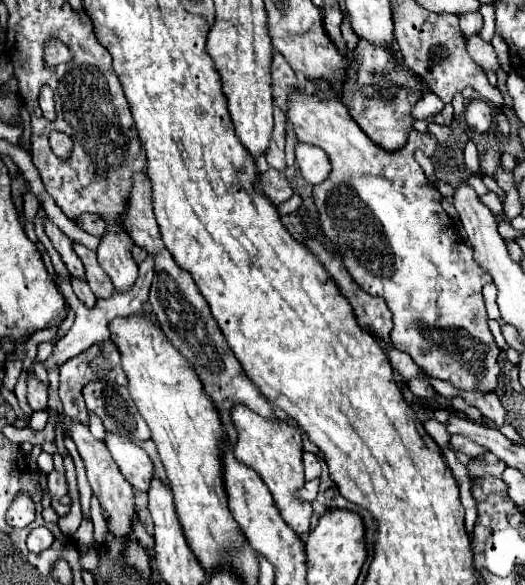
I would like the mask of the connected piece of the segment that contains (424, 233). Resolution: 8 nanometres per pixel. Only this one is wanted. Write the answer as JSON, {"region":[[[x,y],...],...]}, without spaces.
{"region":[[[295,91],[295,93],[291,95],[291,99],[289,99],[287,121],[293,125],[293,129],[295,129],[295,133],[297,133],[297,139],[299,139],[301,143],[321,147],[321,149],[327,153],[327,157],[329,157],[329,161],[331,161],[331,165],[333,165],[333,171],[331,171],[331,175],[327,177],[327,181],[323,181],[321,185],[313,187],[313,201],[315,201],[315,207],[317,207],[319,233],[321,233],[327,241],[331,241],[335,247],[339,247],[341,259],[343,259],[343,263],[345,263],[345,267],[347,267],[347,271],[349,271],[349,275],[351,275],[367,293],[371,293],[371,295],[383,295],[383,297],[385,297],[385,303],[387,303],[387,307],[391,309],[391,313],[393,313],[393,323],[395,323],[395,327],[393,327],[393,331],[391,331],[391,343],[393,343],[399,351],[409,353],[409,355],[413,357],[413,361],[415,361],[429,377],[443,379],[443,381],[451,383],[455,389],[461,389],[461,391],[481,391],[481,393],[495,391],[497,379],[499,379],[499,373],[501,373],[499,363],[497,363],[499,347],[497,347],[497,343],[495,343],[495,339],[493,339],[493,335],[491,335],[491,331],[489,331],[489,325],[487,325],[489,317],[487,317],[485,303],[483,303],[483,295],[481,295],[483,285],[493,283],[493,279],[491,279],[491,275],[489,275],[485,269],[481,269],[481,267],[475,263],[475,259],[473,259],[473,249],[465,245],[465,241],[459,237],[457,225],[451,221],[451,217],[449,217],[449,215],[445,213],[445,209],[441,207],[441,193],[439,193],[433,185],[429,185],[429,181],[427,181],[427,177],[425,177],[421,165],[419,165],[419,163],[415,161],[415,157],[413,157],[413,151],[415,151],[415,149],[423,149],[423,151],[427,151],[427,149],[437,149],[437,147],[439,147],[437,139],[435,139],[431,133],[419,133],[419,131],[413,129],[413,131],[409,133],[409,141],[407,141],[401,149],[397,149],[397,151],[385,151],[385,149],[381,149],[379,145],[375,145],[375,143],[363,133],[363,129],[355,123],[355,119],[349,115],[347,107],[345,107],[343,103],[339,103],[337,99],[321,101],[319,97],[305,95],[305,93],[301,93],[301,91]]]}

